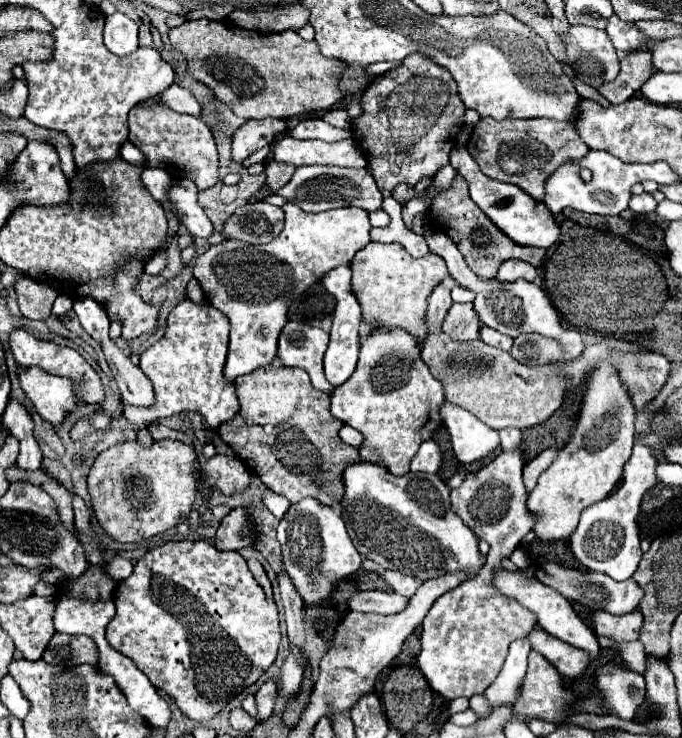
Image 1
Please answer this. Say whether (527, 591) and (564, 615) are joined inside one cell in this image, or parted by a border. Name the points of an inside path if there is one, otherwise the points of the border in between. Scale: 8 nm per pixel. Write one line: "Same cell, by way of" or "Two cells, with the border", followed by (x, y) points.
Same cell, by way of (544, 606)

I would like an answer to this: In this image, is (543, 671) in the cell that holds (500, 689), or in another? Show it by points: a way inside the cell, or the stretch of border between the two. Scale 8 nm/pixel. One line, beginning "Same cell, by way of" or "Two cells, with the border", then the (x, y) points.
Two cells, with the border (511, 706), (516, 702), (516, 699), (518, 699), (519, 697), (522, 681), (525, 677), (528, 668), (528, 655), (532, 652), (532, 650)

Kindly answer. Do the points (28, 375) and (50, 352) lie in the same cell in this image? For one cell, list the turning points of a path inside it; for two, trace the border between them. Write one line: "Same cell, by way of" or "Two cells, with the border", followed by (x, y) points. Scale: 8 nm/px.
Two cells, with the border (22, 365), (39, 366), (39, 368), (43, 368), (49, 374), (71, 379), (74, 384), (75, 398), (81, 404)

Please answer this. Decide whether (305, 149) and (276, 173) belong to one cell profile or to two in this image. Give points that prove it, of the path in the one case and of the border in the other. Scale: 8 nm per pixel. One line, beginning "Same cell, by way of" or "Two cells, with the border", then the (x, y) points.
Two cells, with the border (270, 159), (272, 161), (290, 164), (297, 167)

